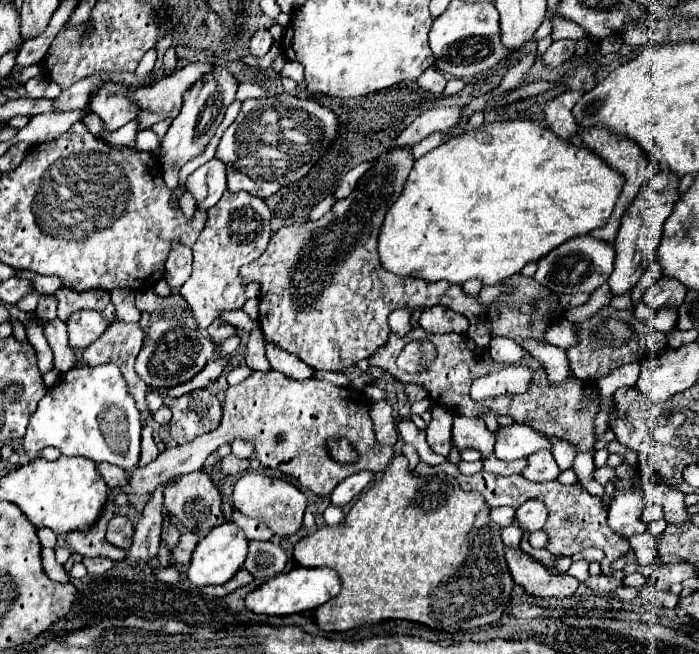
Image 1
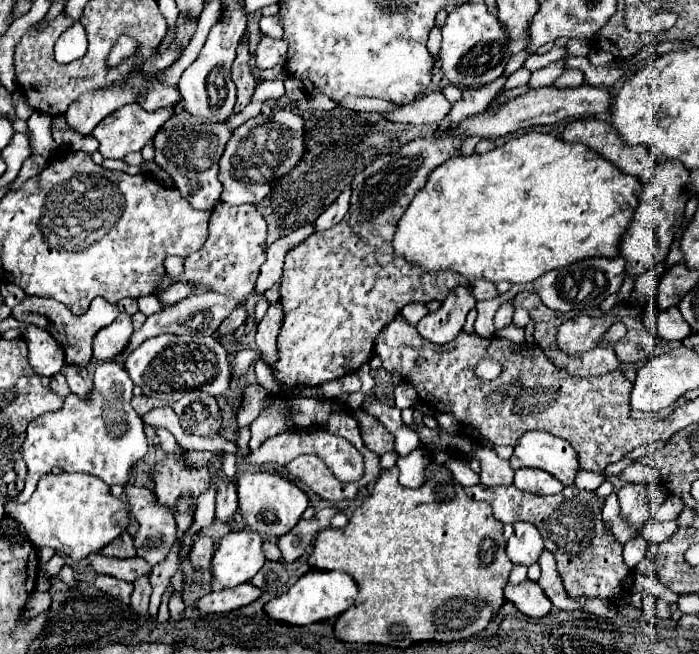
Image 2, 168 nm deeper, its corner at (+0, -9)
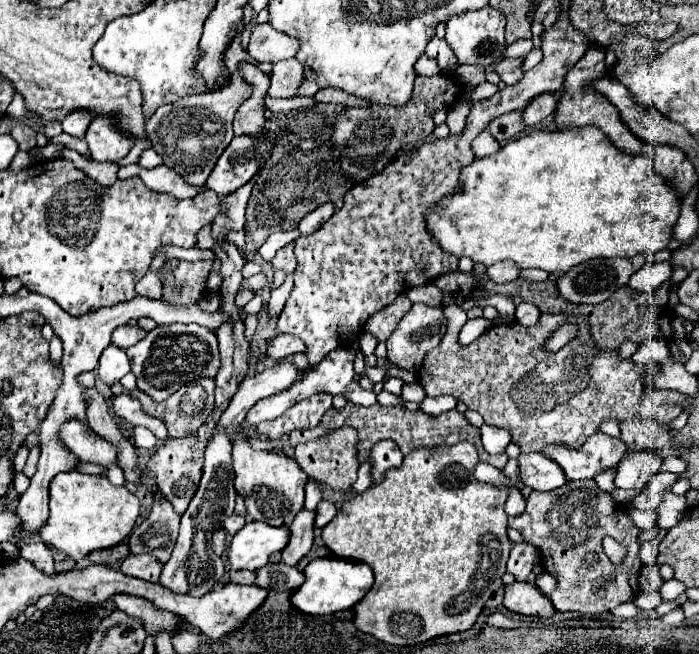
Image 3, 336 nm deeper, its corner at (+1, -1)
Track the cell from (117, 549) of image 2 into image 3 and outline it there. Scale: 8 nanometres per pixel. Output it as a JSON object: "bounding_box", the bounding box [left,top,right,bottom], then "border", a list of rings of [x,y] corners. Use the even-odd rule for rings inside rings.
{"bounding_box":[88,544,130,566],"border":[[[118,544],[118,546],[114,546],[114,548],[108,548],[108,550],[102,550],[102,552],[92,552],[88,558],[90,558],[94,564],[110,564],[110,566],[116,566],[116,564],[120,564],[128,554],[130,554],[128,544]]]}

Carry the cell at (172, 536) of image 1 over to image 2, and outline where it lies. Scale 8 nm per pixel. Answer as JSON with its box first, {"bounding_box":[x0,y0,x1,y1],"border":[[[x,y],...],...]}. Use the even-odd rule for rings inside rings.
{"bounding_box":[149,538,181,616],"border":[[[177,538],[175,544],[171,546],[171,552],[167,554],[167,558],[165,558],[163,562],[159,562],[159,564],[153,566],[153,572],[151,572],[151,576],[149,576],[151,586],[153,586],[151,604],[149,604],[149,614],[151,614],[151,616],[155,616],[157,610],[159,610],[161,594],[165,592],[165,586],[167,586],[169,578],[179,570],[179,564],[181,564],[181,560],[179,560],[179,558],[181,558],[179,552],[181,552],[181,540]]]}

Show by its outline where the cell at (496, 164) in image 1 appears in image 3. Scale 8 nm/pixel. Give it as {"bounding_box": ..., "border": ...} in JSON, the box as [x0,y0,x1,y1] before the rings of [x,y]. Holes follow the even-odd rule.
{"bounding_box":[426,126,682,272],"border":[[[582,126],[582,128],[564,130],[564,132],[528,134],[524,138],[508,142],[496,156],[474,160],[468,168],[462,170],[460,192],[452,194],[452,196],[446,196],[438,204],[438,208],[426,218],[426,224],[428,224],[430,232],[434,234],[434,238],[438,240],[438,244],[446,252],[454,254],[456,258],[468,256],[474,262],[482,262],[486,266],[492,266],[500,260],[514,260],[520,268],[540,268],[544,272],[568,272],[574,266],[578,266],[586,260],[592,260],[592,258],[632,258],[640,252],[652,256],[652,254],[664,250],[668,246],[668,242],[672,240],[672,230],[674,230],[674,224],[680,216],[680,206],[682,206],[682,198],[674,192],[674,188],[670,188],[670,184],[660,174],[654,172],[652,154],[648,154],[646,150],[640,152],[640,154],[628,154],[628,152],[616,148],[602,134],[602,130],[598,130],[596,126]]]}

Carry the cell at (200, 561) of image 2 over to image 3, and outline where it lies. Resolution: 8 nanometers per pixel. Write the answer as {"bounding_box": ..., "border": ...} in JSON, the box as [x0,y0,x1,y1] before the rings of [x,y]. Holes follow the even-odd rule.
{"bounding_box":[212,528,226,556],"border":[[[220,528],[212,536],[212,550],[214,550],[214,554],[222,556],[224,554],[224,548],[226,548],[226,532],[224,532],[224,528]]]}

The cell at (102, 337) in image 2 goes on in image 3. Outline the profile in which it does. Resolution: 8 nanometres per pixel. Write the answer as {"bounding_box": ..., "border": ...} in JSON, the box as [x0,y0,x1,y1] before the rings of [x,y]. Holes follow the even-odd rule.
{"bounding_box":[112,324,146,348],"border":[[[138,324],[136,326],[122,326],[122,328],[116,328],[114,336],[112,336],[112,342],[118,344],[120,348],[128,348],[128,346],[134,346],[136,342],[140,342],[142,338],[146,336],[146,330],[140,328]]]}

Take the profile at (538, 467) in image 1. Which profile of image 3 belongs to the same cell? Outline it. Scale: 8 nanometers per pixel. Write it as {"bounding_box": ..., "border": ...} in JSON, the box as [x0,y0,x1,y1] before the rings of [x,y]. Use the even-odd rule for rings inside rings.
{"bounding_box":[518,452,568,492],"border":[[[530,452],[518,456],[518,476],[520,480],[540,492],[550,492],[568,482],[564,470],[546,454],[542,452]]]}

